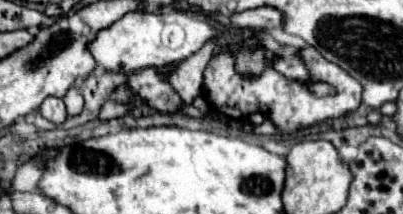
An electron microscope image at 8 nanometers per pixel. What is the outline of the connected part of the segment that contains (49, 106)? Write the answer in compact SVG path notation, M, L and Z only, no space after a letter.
M55 96L45 98L43 104L41 104L41 108L39 108L39 112L41 112L47 120L51 120L51 122L55 122L55 124L63 124L65 118L67 118L63 100L61 100L61 98L55 98Z

